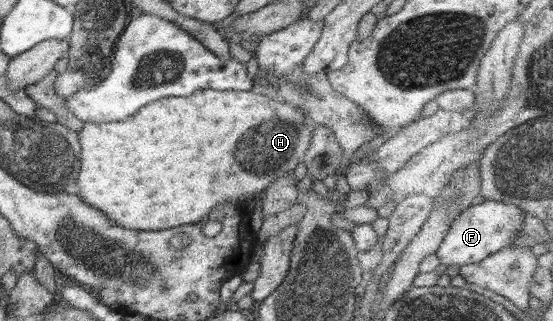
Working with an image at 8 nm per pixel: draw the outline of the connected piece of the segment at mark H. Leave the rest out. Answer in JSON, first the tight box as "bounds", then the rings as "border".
{"bounds":[77,88,313,231],"border":[[[202,88],[187,97],[158,99],[156,102],[144,106],[140,112],[136,112],[132,118],[128,118],[124,122],[84,123],[83,129],[78,132],[78,140],[80,140],[82,150],[80,152],[82,168],[79,168],[77,174],[77,186],[80,188],[80,196],[86,204],[106,212],[116,224],[120,224],[124,228],[145,231],[166,230],[180,226],[180,224],[198,223],[200,220],[204,220],[206,216],[210,216],[210,212],[214,208],[218,208],[220,204],[226,202],[244,204],[248,199],[262,193],[271,182],[274,182],[279,176],[284,176],[287,172],[293,171],[300,162],[303,162],[302,158],[311,145],[312,137],[313,128],[307,123],[307,118],[302,111],[282,100],[273,99],[262,93],[262,90],[255,88],[253,90],[228,89],[227,91],[217,91],[216,89]]]}

